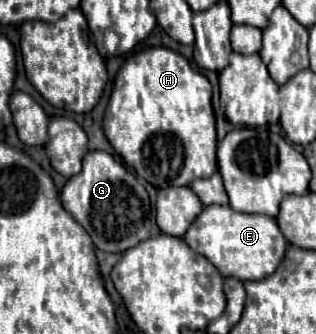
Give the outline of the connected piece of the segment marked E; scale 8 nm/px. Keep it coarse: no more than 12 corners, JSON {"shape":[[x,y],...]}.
{"shape":[[204,207],[184,241],[240,281],[268,277],[286,239],[272,217]]}

